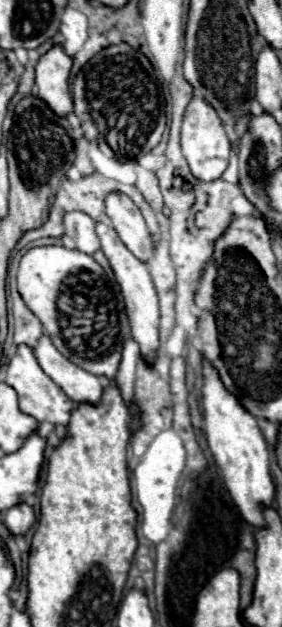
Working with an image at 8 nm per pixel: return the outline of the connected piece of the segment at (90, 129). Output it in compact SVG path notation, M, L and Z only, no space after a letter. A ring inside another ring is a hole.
M114 44L98 52L74 78L74 112L82 120L84 136L116 160L134 160L142 150L154 148L166 128L162 86L150 60L128 46Z

